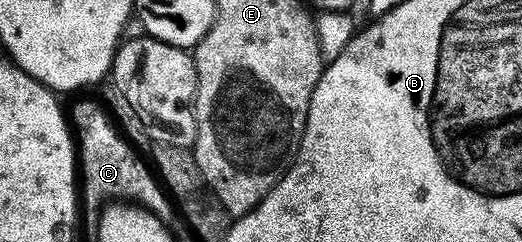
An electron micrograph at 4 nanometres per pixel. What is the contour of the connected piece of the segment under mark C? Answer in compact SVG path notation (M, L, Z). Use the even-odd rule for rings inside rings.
M79 100L69 108L69 120L77 141L77 164L81 169L82 207L84 204L91 218L95 218L108 202L130 202L149 209L158 220L171 222L176 219L173 201L148 161L139 157L142 155L117 127L108 109L100 101L99 104L95 100Z

